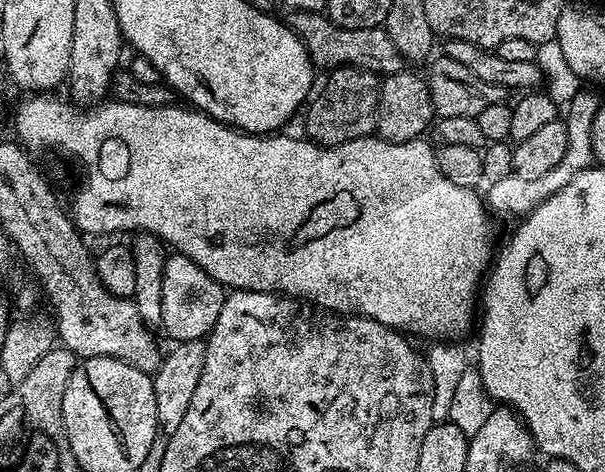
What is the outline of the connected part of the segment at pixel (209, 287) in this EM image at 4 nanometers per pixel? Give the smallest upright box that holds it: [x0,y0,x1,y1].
[160,254,226,341]

